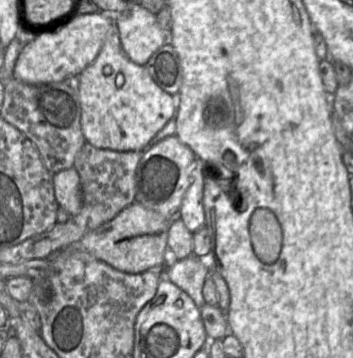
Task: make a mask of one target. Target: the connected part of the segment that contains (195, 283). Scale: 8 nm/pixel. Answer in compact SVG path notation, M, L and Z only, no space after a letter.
M191 255L185 259L168 259L164 275L186 292L201 309L206 304L202 288L212 268L206 258Z

